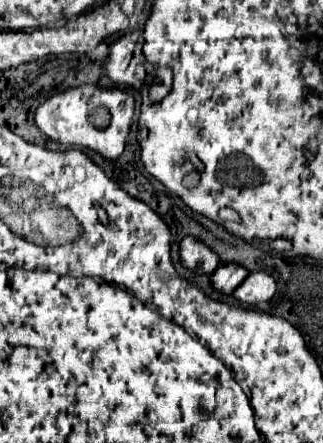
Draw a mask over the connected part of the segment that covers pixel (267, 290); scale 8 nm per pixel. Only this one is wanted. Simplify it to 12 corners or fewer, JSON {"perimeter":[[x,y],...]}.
{"perimeter":[[251,272],[237,288],[243,304],[267,302],[275,280],[267,272]]}

